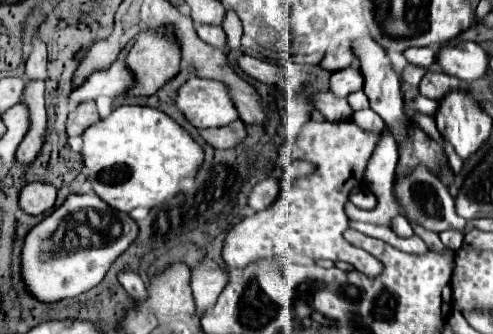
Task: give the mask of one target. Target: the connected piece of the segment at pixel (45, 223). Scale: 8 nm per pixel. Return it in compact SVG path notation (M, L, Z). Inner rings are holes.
M72 194L28 232L22 250L22 278L30 294L42 302L74 298L94 288L136 236L138 224L126 212L112 210L96 194Z

